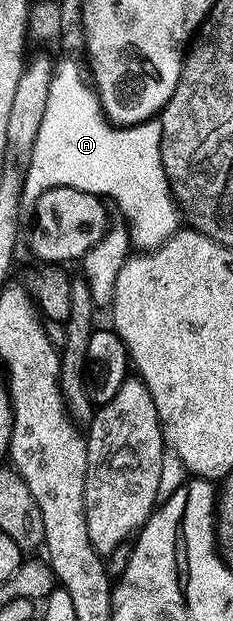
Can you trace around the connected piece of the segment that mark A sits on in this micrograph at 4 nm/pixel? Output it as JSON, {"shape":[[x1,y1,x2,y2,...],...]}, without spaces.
{"shape":[[64,59,59,63,60,61,54,67,46,113,42,117,32,156,24,172,23,202,28,205,35,204,39,195,43,191,49,191,51,187,73,187,105,200,113,199,117,209,121,211,117,212,127,223,131,246,144,253,155,251,182,227,181,212,172,197,172,190,168,187,162,169,159,118,150,119,136,127,117,127,109,123,100,108,100,98,97,97,91,82,85,76,84,79,80,76,79,65,72,59]]}

